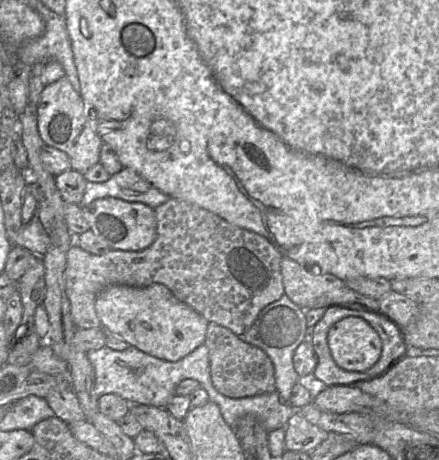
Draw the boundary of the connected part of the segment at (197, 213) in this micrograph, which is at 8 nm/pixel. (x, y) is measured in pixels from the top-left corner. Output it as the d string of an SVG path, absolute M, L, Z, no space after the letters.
M170 198L155 207L154 211L157 237L143 250L110 249L104 254L94 255L76 244L68 250L64 271L65 289L70 302L71 316L77 328L100 328L101 322L95 311L95 300L101 291L113 285L146 287L154 283L163 284L177 299L193 308L208 322L223 326L237 336L244 334L258 314L285 293L281 273L282 255L264 236L232 225L206 209L177 198Z

